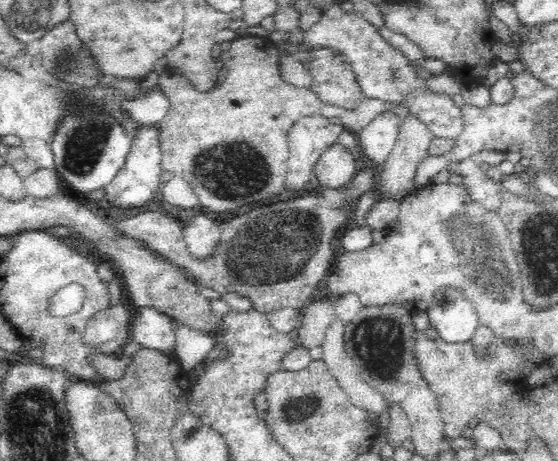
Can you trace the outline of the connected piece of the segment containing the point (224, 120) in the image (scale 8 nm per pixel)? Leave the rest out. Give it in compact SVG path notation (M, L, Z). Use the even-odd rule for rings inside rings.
M242 36L242 38L238 38L238 40L232 42L230 54L232 54L232 62L228 64L228 70L230 70L230 72L228 72L228 76L224 78L224 82L222 82L216 90L212 90L212 92L198 92L198 90L190 84L190 80L186 80L184 76L180 76L180 74L176 74L176 72L172 72L172 70L162 72L160 78L158 78L158 88L166 94L168 102L170 102L168 114L166 114L164 120L156 126L156 130L158 130L158 140L160 140L158 146L160 146L160 150L162 150L162 162L160 162L160 164L162 164L162 170L172 172L172 176L184 178L184 180L190 184L192 192L200 198L200 208L206 208L206 210L218 212L218 214L230 212L230 210L236 210L236 208L242 208L242 206L248 206L248 204L252 206L252 204L256 204L256 202L264 202L264 200L268 200L270 196L274 196L274 194L278 194L280 190L284 190L284 184L286 184L286 180L288 180L288 162L290 162L288 134L290 134L290 130L294 128L294 124L296 124L298 120L302 120L302 118L308 118L308 116L324 116L324 118L332 120L336 114L340 114L340 108L322 104L322 102L318 100L318 96L314 96L314 94L308 92L306 88L300 88L300 86L294 86L294 84L284 82L284 78L282 78L282 60L280 60L282 52L274 46L274 42L272 42L270 38Z

